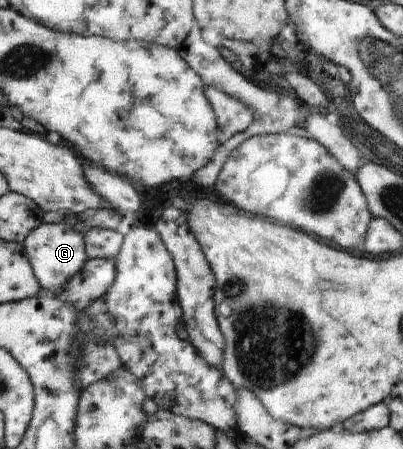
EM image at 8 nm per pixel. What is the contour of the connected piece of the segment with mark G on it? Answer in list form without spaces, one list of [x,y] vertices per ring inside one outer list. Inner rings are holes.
[[[43,221],[25,239],[24,247],[33,271],[41,283],[42,291],[54,295],[57,295],[73,275],[84,269],[84,265],[88,261],[84,233],[74,233],[72,229],[64,231],[64,222],[51,224]]]

